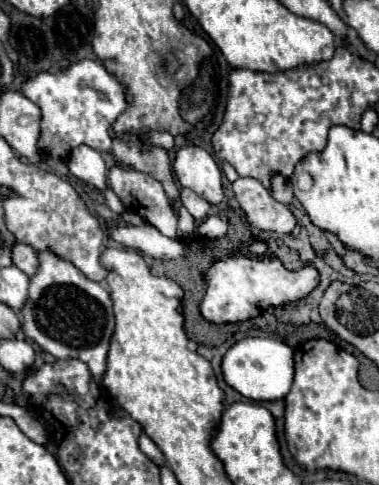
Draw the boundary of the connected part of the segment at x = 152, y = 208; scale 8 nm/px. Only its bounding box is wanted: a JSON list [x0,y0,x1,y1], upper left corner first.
[110,165,178,237]

